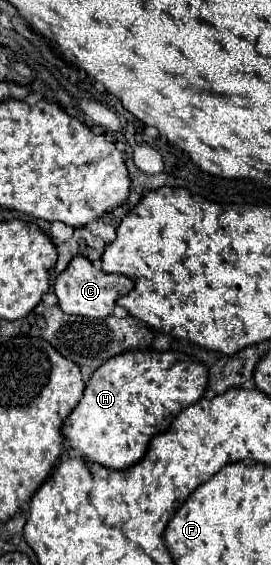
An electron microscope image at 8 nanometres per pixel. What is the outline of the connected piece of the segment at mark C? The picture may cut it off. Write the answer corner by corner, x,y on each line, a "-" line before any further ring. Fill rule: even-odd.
77,255
77,257
71,259
69,267
55,279
53,291
55,291
57,299
59,299
61,311
65,311
69,315
81,315
81,317
99,319
99,317
111,315
117,297
127,295
133,289
133,285
135,283
129,277
103,273
101,269
95,269
89,259
85,259
83,255

